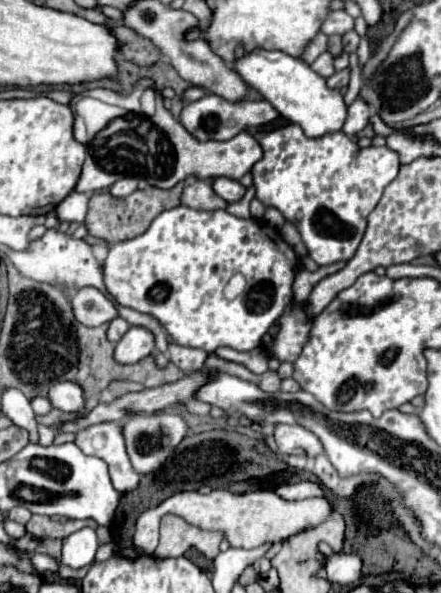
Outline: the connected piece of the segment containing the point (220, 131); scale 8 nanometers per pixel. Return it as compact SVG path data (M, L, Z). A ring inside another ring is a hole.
M208 94L196 102L190 102L180 112L180 124L200 142L204 142L204 140L228 140L246 128L258 128L258 126L264 126L276 118L278 118L278 112L266 100L260 100L260 102L244 100L238 104L232 104L216 94Z

